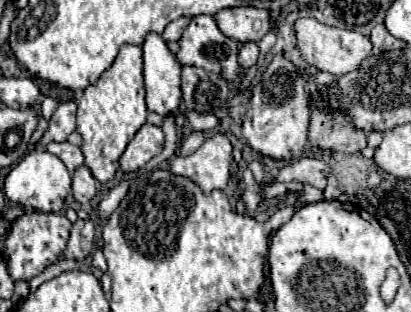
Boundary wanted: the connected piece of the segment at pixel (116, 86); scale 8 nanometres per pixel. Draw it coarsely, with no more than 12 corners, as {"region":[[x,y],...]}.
{"region":[[124,45],[78,101],[80,147],[46,149],[108,183],[146,123],[142,47]]}

